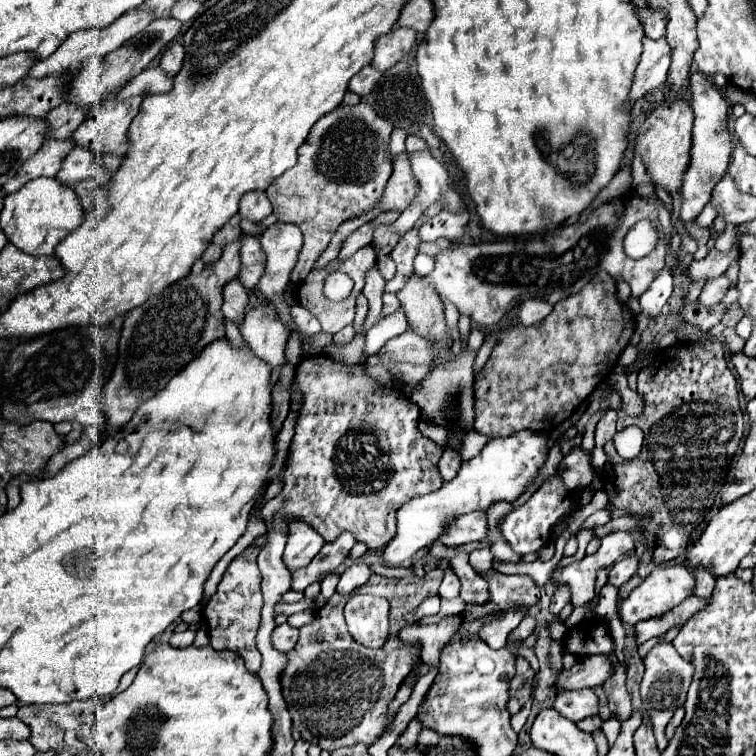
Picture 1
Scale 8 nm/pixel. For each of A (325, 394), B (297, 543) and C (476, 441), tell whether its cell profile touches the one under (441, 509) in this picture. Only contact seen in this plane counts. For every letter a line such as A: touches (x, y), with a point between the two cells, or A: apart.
A: touches (405, 503)
B: apart
C: touches (478, 452)

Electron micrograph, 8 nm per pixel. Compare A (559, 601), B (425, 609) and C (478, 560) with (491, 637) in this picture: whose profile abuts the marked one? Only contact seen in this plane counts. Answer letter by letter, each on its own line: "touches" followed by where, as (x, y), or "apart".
A: apart
B: apart
C: apart

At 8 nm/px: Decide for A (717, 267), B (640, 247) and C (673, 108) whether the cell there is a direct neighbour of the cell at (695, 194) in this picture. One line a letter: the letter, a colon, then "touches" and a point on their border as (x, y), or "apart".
A: apart
B: apart
C: touches (691, 141)

